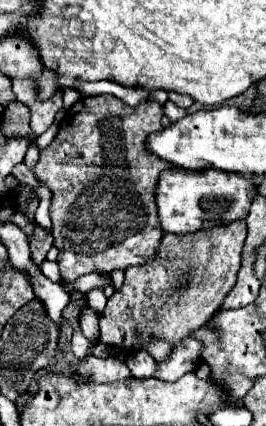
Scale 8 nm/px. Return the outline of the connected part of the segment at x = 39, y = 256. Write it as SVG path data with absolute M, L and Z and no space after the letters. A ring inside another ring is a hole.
M38 228L34 232L34 236L30 238L30 248L32 248L32 258L34 258L36 264L40 264L46 258L46 252L52 248L52 244L54 244L52 236L44 234L42 228Z

